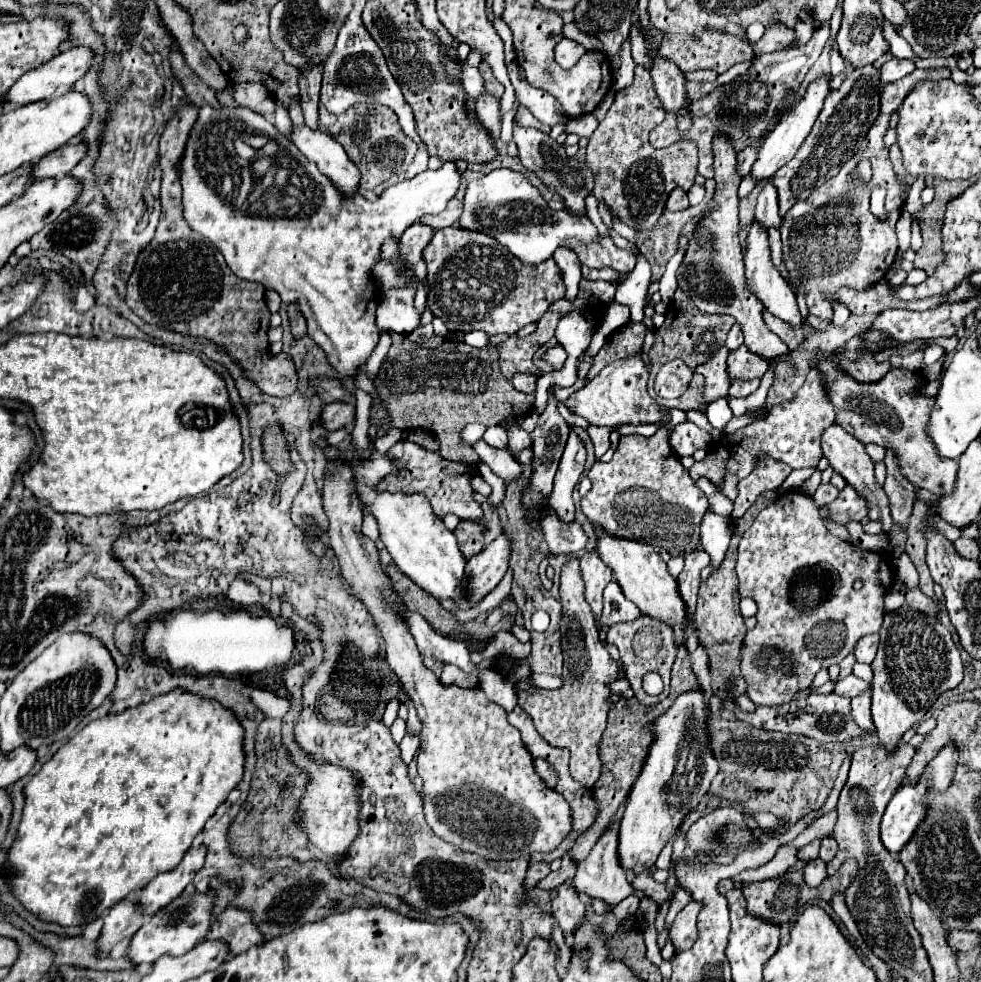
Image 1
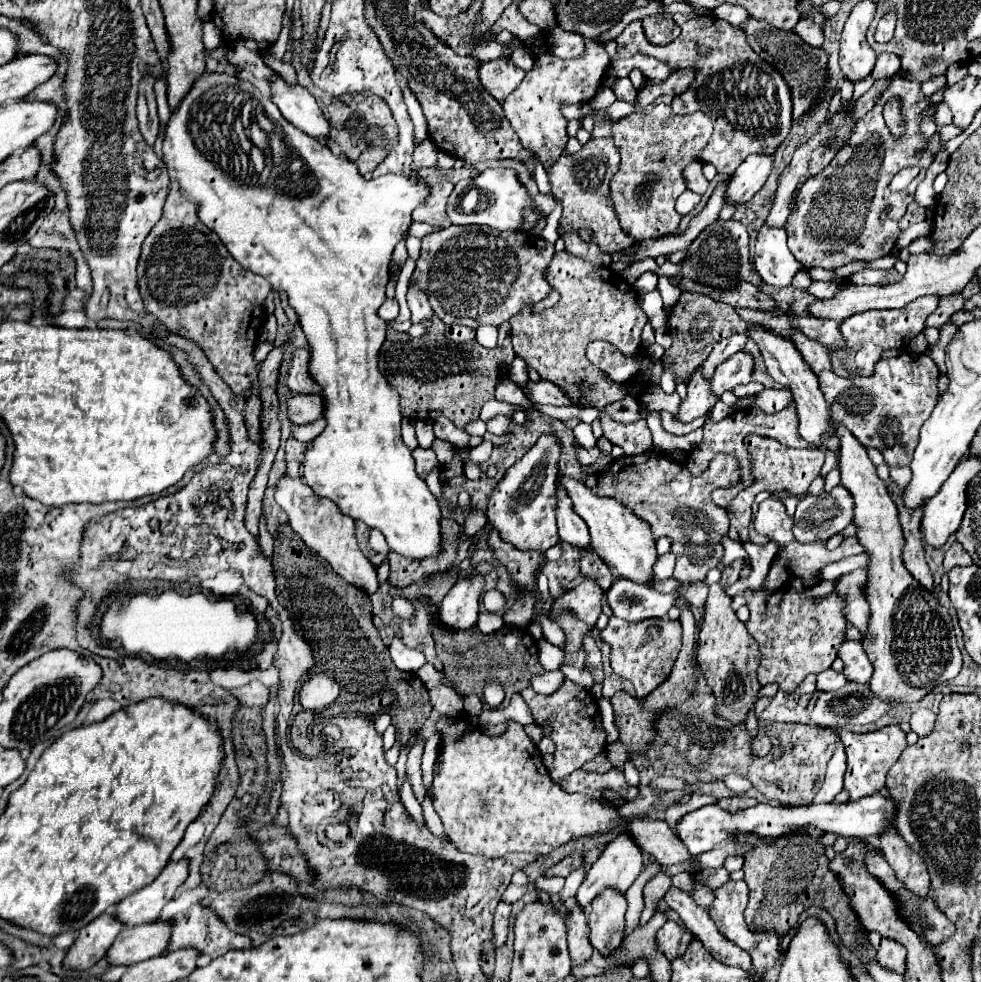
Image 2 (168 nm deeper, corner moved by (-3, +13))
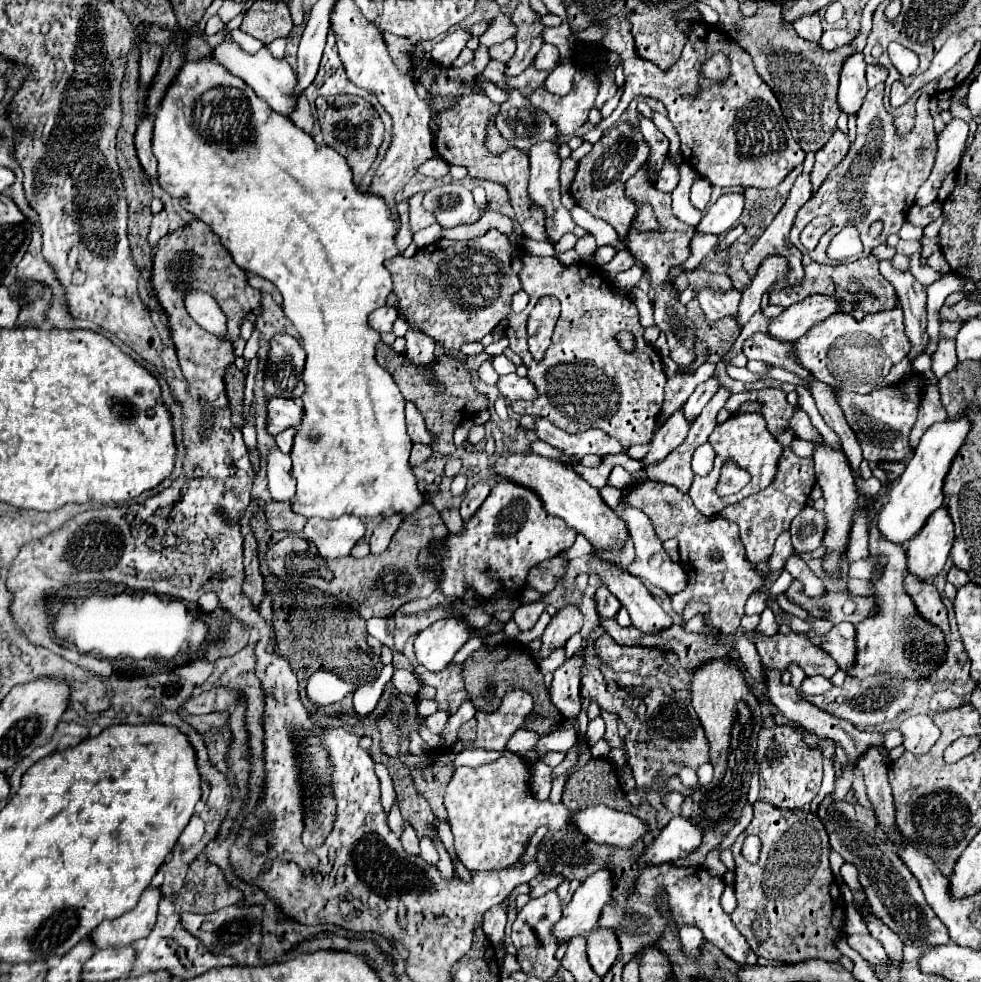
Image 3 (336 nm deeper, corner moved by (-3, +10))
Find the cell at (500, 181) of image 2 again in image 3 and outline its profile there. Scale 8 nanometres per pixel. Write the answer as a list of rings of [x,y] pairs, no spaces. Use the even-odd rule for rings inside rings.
[[[444,184],[430,188],[424,194],[422,208],[432,212],[442,228],[474,224],[482,216],[482,212],[474,204],[472,192],[462,184]]]

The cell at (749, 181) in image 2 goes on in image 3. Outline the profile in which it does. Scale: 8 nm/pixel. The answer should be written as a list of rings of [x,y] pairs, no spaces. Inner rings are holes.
[[[724,194],[708,208],[708,212],[702,216],[700,224],[696,226],[696,232],[700,234],[722,234],[734,226],[734,222],[740,218],[744,208],[744,196],[740,194]]]

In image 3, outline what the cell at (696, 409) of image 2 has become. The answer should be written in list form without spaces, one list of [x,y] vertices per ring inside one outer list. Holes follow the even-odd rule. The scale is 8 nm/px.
[[[680,410],[676,414],[672,414],[668,418],[668,422],[660,430],[656,430],[656,434],[652,438],[652,448],[646,454],[646,458],[642,460],[642,466],[646,468],[650,464],[662,462],[674,448],[678,448],[684,442],[688,428],[690,428],[690,424],[684,424],[684,416],[680,416]]]

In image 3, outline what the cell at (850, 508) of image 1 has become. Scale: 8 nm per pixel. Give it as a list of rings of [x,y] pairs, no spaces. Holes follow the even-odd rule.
[[[806,506],[790,524],[792,546],[796,552],[812,552],[824,538],[824,516],[814,508]]]

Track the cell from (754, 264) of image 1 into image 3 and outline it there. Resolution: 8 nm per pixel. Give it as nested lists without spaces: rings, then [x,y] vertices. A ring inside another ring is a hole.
[[[912,374],[910,380],[906,380],[906,384],[896,384],[886,390],[878,390],[878,392],[874,390],[866,396],[852,394],[852,392],[838,394],[838,404],[842,406],[846,420],[860,442],[864,460],[880,464],[880,462],[908,460],[912,456],[912,450],[908,446],[908,434],[916,422],[924,386],[926,386],[924,378],[920,378],[920,374],[916,376]]]

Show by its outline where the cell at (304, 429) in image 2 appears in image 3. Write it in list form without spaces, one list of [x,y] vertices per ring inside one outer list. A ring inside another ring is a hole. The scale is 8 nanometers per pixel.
[[[288,428],[276,436],[276,444],[284,454],[290,454],[292,450],[292,434],[294,434],[294,428]]]

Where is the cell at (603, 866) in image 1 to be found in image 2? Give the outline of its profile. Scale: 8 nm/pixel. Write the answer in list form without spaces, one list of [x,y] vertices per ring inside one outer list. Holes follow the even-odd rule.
[[[606,887],[594,901],[588,913],[590,927],[590,943],[602,955],[614,951],[622,943],[624,931],[624,913],[626,913],[626,897],[614,887]]]

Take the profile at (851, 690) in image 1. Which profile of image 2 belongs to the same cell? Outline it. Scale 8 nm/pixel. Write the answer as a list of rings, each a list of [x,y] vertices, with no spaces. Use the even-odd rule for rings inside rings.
[[[826,669],[822,673],[818,673],[818,689],[824,689],[824,691],[834,691],[834,689],[840,689],[848,683],[848,679],[844,677],[844,673],[836,673],[832,669]]]

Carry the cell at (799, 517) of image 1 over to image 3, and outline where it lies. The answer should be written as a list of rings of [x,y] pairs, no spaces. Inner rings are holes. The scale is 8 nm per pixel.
[[[754,632],[746,634],[760,654],[760,660],[766,668],[776,668],[778,672],[784,672],[788,664],[798,664],[806,676],[824,676],[832,678],[832,674],[838,670],[838,664],[820,648],[814,644],[808,644],[802,636],[796,634],[776,634],[776,636],[756,636]]]

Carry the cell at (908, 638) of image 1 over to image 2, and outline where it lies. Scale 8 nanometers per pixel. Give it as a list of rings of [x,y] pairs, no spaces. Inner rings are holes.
[[[838,429],[838,439],[840,439],[840,473],[842,473],[842,485],[852,493],[856,501],[854,509],[854,523],[858,525],[858,539],[862,541],[864,549],[870,553],[872,561],[868,567],[868,591],[866,599],[870,603],[870,625],[866,631],[866,637],[862,639],[864,651],[868,653],[872,665],[874,665],[874,675],[870,681],[872,693],[876,693],[878,699],[886,703],[916,703],[926,697],[928,691],[936,687],[936,683],[944,683],[954,679],[960,669],[962,669],[962,653],[956,645],[956,635],[952,627],[952,617],[950,613],[938,603],[932,591],[922,587],[904,567],[902,563],[902,547],[904,547],[904,535],[902,527],[898,523],[898,509],[886,489],[886,483],[878,477],[876,465],[868,457],[868,449],[848,433],[848,429]]]

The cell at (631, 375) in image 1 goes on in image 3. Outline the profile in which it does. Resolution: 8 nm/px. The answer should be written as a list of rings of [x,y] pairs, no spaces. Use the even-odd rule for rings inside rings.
[[[518,374],[500,376],[498,390],[508,400],[534,400],[536,398],[536,386],[528,378],[520,378]]]

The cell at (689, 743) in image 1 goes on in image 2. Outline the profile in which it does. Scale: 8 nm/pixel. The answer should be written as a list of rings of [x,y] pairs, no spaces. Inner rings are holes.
[[[622,831],[622,833],[618,833],[618,835],[606,845],[606,849],[604,849],[602,855],[598,857],[598,861],[596,861],[596,863],[592,865],[592,869],[588,871],[586,879],[582,881],[582,885],[580,885],[580,889],[578,889],[578,893],[576,893],[576,901],[580,903],[580,907],[582,907],[584,911],[588,911],[588,909],[590,909],[590,901],[592,901],[602,889],[606,889],[606,887],[616,887],[618,891],[624,893],[624,891],[634,883],[634,879],[642,873],[644,867],[646,867],[646,865],[644,865],[642,849],[640,849],[638,843],[632,839],[630,833]]]

